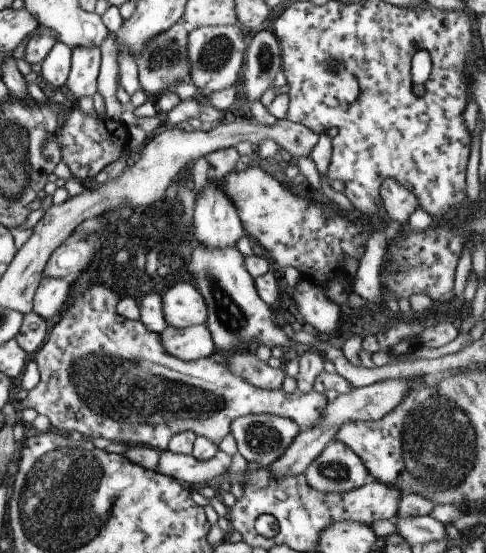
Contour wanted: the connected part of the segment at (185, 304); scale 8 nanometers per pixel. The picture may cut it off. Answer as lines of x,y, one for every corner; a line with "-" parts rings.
178,282
162,296
163,318
173,328
185,328
206,322
208,308
197,287

